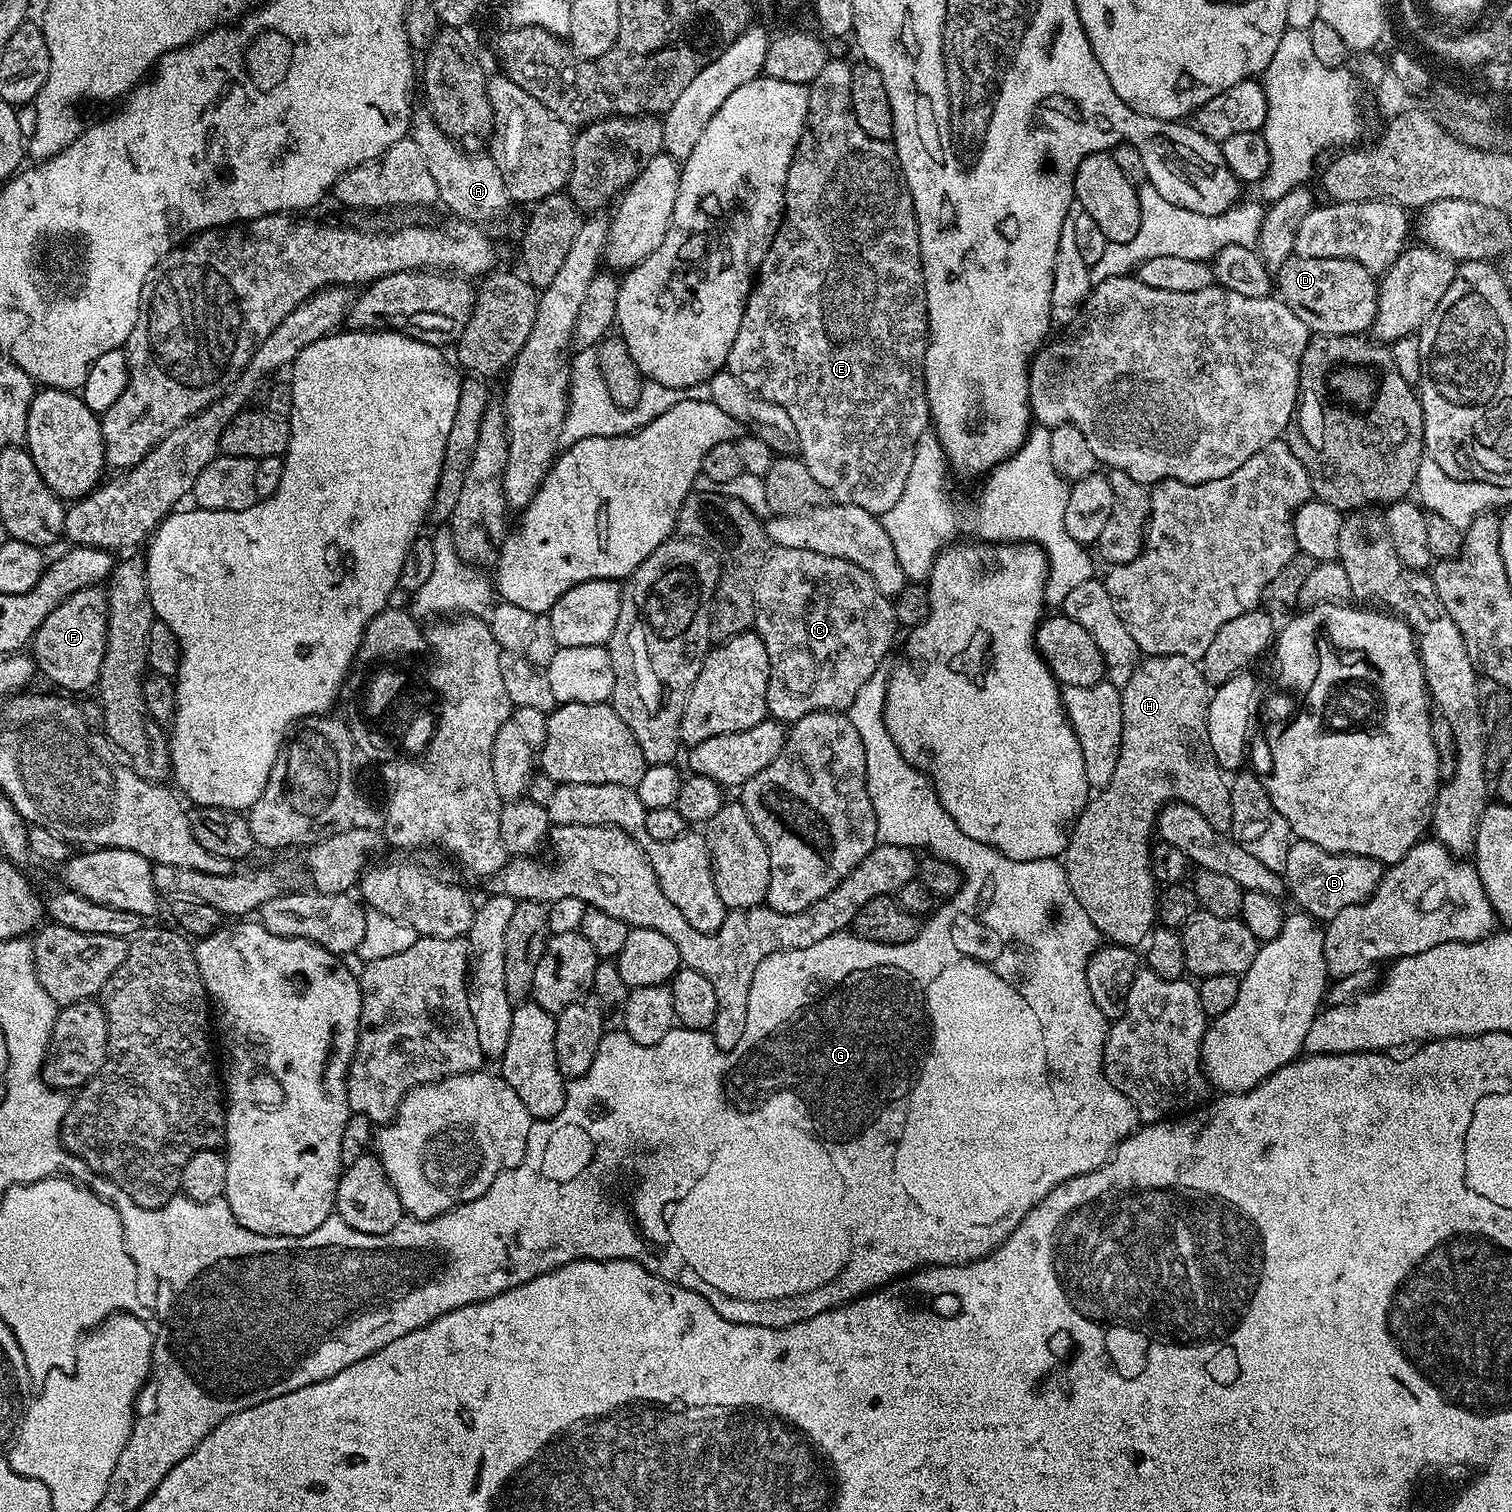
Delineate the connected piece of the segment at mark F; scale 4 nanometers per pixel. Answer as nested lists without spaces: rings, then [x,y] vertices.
[[[93,586],[86,590],[78,590],[78,594],[70,594],[70,598],[66,598],[54,610],[50,610],[50,614],[46,614],[46,622],[42,622],[42,626],[38,626],[36,635],[30,641],[30,655],[36,662],[39,675],[45,676],[52,684],[57,684],[57,689],[63,690],[68,694],[76,694],[72,692],[84,692],[88,687],[95,685],[100,678],[100,671],[102,670],[102,658],[106,654],[106,630],[108,629],[108,601],[106,599],[106,592],[103,587]]]

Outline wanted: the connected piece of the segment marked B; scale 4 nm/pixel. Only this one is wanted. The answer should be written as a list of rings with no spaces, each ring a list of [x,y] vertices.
[[[1293,839],[1286,854],[1286,866],[1282,879],[1287,891],[1297,900],[1299,907],[1317,921],[1333,920],[1339,912],[1351,904],[1361,904],[1374,894],[1382,882],[1386,868],[1379,860],[1365,856],[1346,856],[1322,850],[1314,842]]]

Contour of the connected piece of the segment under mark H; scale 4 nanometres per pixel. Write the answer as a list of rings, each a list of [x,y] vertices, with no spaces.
[[[1149,656],[1141,659],[1127,673],[1127,676],[1128,681],[1122,684],[1120,688],[1120,697],[1122,698],[1122,746],[1118,754],[1118,766],[1114,768],[1114,778],[1110,778],[1108,785],[1099,789],[1082,810],[1082,814],[1076,820],[1076,825],[1072,827],[1072,833],[1068,836],[1068,848],[1064,851],[1062,863],[1068,875],[1070,890],[1074,894],[1074,898],[1078,898],[1082,910],[1086,910],[1086,914],[1090,914],[1090,922],[1094,922],[1094,926],[1098,926],[1101,937],[1105,941],[1121,946],[1137,946],[1136,944],[1143,945],[1147,941],[1158,920],[1158,881],[1152,876],[1150,841],[1153,839],[1151,836],[1154,836],[1154,825],[1157,823],[1157,815],[1160,810],[1173,801],[1188,804],[1194,810],[1198,810],[1198,813],[1208,819],[1214,827],[1224,830],[1232,823],[1232,807],[1230,806],[1230,794],[1228,793],[1229,781],[1220,768],[1219,762],[1215,760],[1214,750],[1211,749],[1210,737],[1207,734],[1207,706],[1210,697],[1210,686],[1200,672],[1199,663],[1188,660],[1184,656]]]

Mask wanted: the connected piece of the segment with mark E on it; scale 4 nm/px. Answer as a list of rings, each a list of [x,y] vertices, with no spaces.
[[[830,58],[808,88],[808,117],[802,138],[792,155],[790,170],[786,174],[784,214],[780,228],[774,233],[768,253],[764,255],[760,270],[754,277],[752,292],[748,295],[742,314],[742,326],[738,326],[738,338],[734,338],[734,346],[730,346],[726,371],[734,374],[734,378],[746,386],[746,390],[782,406],[782,410],[794,418],[794,430],[798,430],[798,455],[806,470],[810,470],[810,475],[818,481],[818,486],[822,486],[835,503],[860,506],[876,517],[881,517],[902,495],[910,466],[914,463],[914,446],[918,446],[918,438],[922,438],[922,434],[930,428],[924,381],[924,355],[928,349],[928,303],[920,257],[920,223],[916,220],[914,202],[908,183],[904,180],[904,171],[900,169],[895,147],[889,141],[870,138],[870,134],[858,126],[858,118],[854,118],[850,102],[851,73],[852,64],[849,61]]]

